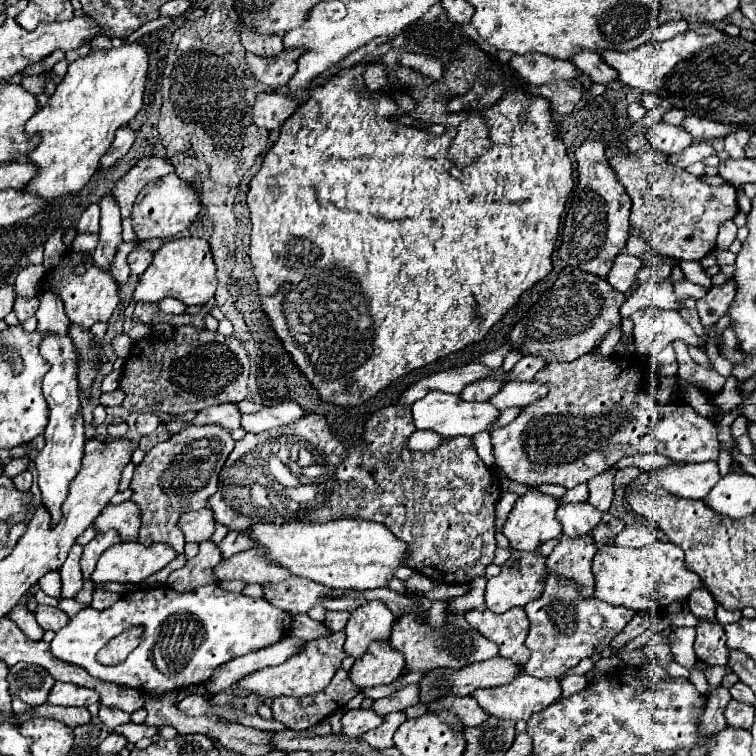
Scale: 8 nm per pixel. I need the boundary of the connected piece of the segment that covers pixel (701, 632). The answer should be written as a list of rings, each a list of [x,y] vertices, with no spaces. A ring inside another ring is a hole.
[[[698,619],[694,651],[696,651],[698,659],[702,659],[710,665],[726,665],[728,647],[726,647],[724,627],[718,621]]]

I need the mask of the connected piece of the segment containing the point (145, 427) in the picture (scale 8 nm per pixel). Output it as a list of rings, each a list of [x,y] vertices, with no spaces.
[[[140,413],[136,419],[136,431],[140,435],[150,435],[160,425],[160,417],[154,413]]]

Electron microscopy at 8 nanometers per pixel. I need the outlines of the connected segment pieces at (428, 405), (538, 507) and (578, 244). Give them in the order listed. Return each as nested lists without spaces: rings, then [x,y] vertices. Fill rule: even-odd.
[[[430,391],[426,397],[422,397],[412,405],[412,417],[414,417],[416,429],[430,429],[440,433],[442,437],[458,437],[458,435],[472,437],[480,431],[492,431],[492,423],[496,421],[498,411],[490,403],[478,403],[478,401],[468,403],[460,399],[460,395]]]
[[[528,489],[518,497],[510,517],[502,529],[512,549],[534,551],[540,543],[562,535],[560,521],[556,519],[558,499],[538,489]]]
[[[584,141],[576,149],[578,161],[578,187],[572,193],[570,209],[562,227],[562,245],[558,249],[560,259],[572,267],[588,271],[588,267],[600,267],[596,273],[606,277],[612,259],[626,247],[630,237],[630,199],[618,181],[608,157],[604,141]]]

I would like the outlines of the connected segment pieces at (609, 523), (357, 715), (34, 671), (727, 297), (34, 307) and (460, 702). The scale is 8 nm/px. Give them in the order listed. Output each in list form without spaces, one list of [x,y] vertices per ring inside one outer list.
[[[605,512],[602,513],[602,519],[600,519],[600,523],[596,525],[592,537],[596,539],[596,545],[600,547],[600,545],[604,545],[604,543],[612,543],[614,537],[616,537],[624,527],[625,524],[622,519],[616,519],[614,515]]]
[[[354,709],[342,715],[342,735],[360,737],[362,733],[378,727],[382,723],[382,715],[374,715],[372,709]]]
[[[16,663],[8,673],[12,697],[22,699],[30,705],[42,705],[48,699],[48,691],[54,685],[54,679],[42,667],[30,663]]]
[[[728,279],[726,283],[712,287],[702,299],[698,299],[696,309],[706,329],[708,325],[714,325],[728,311],[734,297],[736,297],[736,283]]]
[[[18,297],[14,303],[14,311],[20,321],[23,324],[28,318],[35,315],[38,310],[39,301],[38,297],[22,298]]]
[[[448,695],[448,697],[444,697],[436,703],[430,703],[428,711],[456,711],[456,717],[466,727],[480,725],[484,719],[488,719],[484,709],[472,697],[452,697],[452,695]]]

